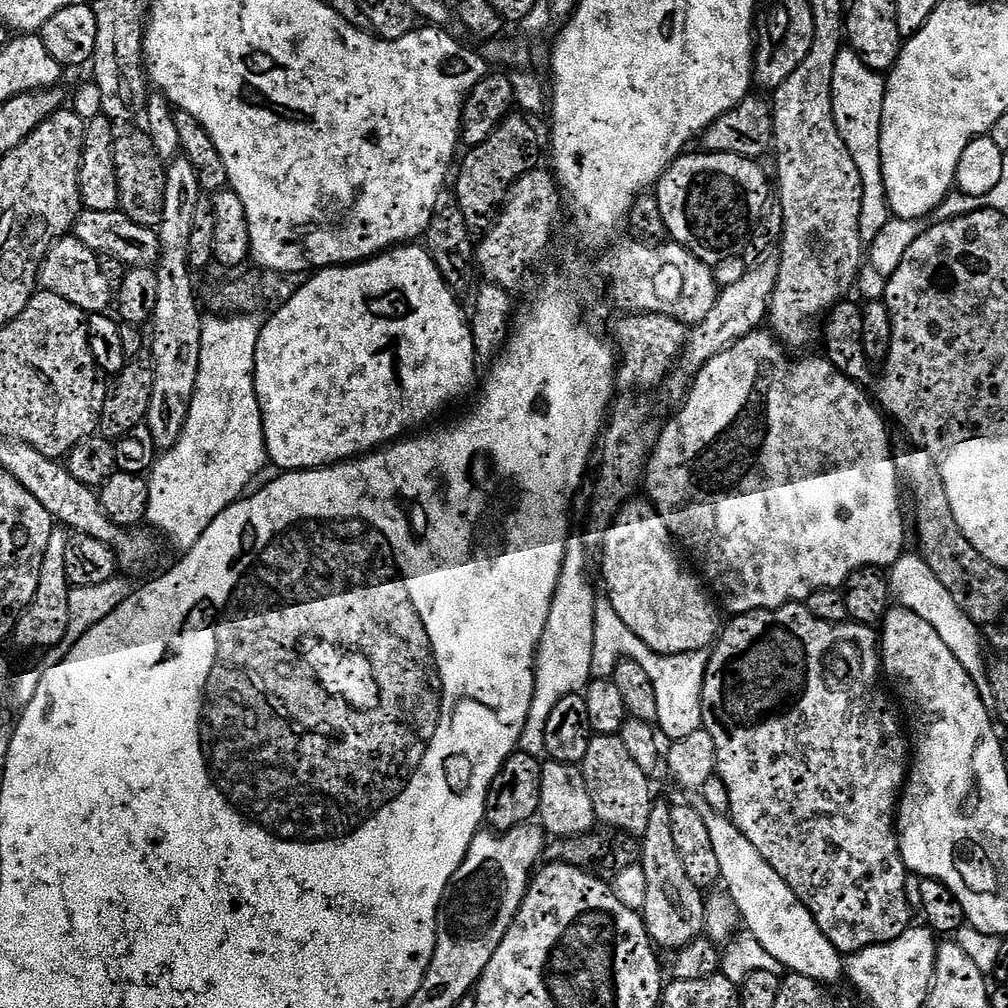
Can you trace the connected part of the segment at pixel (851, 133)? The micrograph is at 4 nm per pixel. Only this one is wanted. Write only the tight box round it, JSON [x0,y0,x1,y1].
[832,50,885,202]

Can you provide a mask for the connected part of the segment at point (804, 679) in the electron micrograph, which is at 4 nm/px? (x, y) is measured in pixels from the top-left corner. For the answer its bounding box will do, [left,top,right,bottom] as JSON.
[702,602,913,954]

